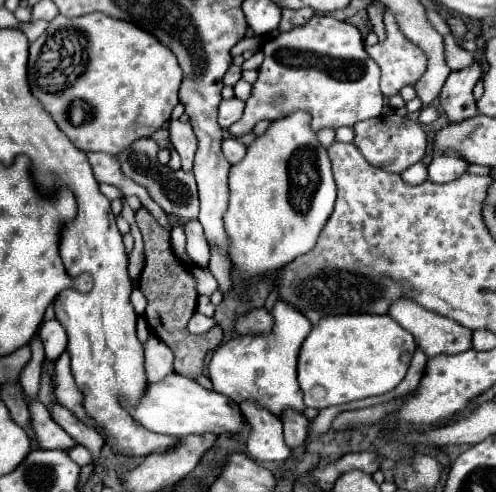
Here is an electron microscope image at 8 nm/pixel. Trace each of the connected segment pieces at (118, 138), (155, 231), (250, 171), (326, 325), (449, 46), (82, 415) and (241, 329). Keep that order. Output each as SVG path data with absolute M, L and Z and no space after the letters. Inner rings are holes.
M102 12L78 18L58 14L48 24L46 32L30 44L28 82L32 94L42 102L44 110L50 112L58 128L76 148L114 156L134 140L148 138L170 120L170 114L178 104L182 72L170 48L164 48L164 44L160 44L150 32L144 32L126 20L116 20L112 16L104 16Z
M140 208L136 212L136 222L138 228L142 230L144 238L144 254L146 254L146 264L140 274L140 290L148 298L146 306L146 320L150 324L150 330L174 352L174 370L182 376L188 378L198 378L204 368L204 356L214 350L222 342L222 328L216 326L216 332L206 332L200 336L194 336L188 332L186 324L196 312L196 282L188 270L186 264L182 264L170 250L170 236L166 230L162 230L150 212L146 208Z
M292 112L292 116L284 116L280 120L274 120L268 130L262 134L262 136L256 136L256 140L248 146L248 152L246 152L246 158L238 164L234 164L230 168L230 206L224 214L224 224L226 224L226 234L230 238L230 254L232 254L232 264L236 264L236 268L240 268L246 278L258 278L262 274L266 274L268 270L274 270L274 268L280 268L280 266L286 266L288 262L292 262L296 256L300 254L306 254L308 248L312 248L316 244L316 238L322 230L322 226L326 224L326 220L330 218L332 214L332 208L334 208L334 200L336 200L336 182L334 182L334 176L332 176L332 170L330 170L330 160L328 160L328 152L326 148L318 142L318 136L316 132L312 132L312 126L310 126L310 116L306 112Z
M388 314L324 316L304 340L298 356L298 382L304 392L304 404L322 410L388 394L404 380L414 352L414 336L400 328Z
M452 34L444 36L444 46L446 46L446 64L452 70L464 70L476 62L474 52L468 52L462 46L458 46L458 42Z
M64 352L58 360L56 360L56 390L54 390L56 398L60 404L64 404L66 408L70 408L82 422L90 424L86 412L82 410L80 402L82 402L82 394L74 384L74 378L70 374L70 356L68 352Z
M258 308L258 310L250 310L248 314L240 316L236 320L236 330L238 334L268 334L274 328L274 320L272 314L266 308Z

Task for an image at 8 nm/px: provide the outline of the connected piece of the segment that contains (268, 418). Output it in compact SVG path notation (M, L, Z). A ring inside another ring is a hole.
M244 400L240 404L244 418L252 426L248 438L248 454L258 462L268 460L286 460L290 456L290 448L282 438L282 422L278 416L268 412L268 408L260 408L256 402Z

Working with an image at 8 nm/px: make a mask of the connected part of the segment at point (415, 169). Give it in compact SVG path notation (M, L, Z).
M418 162L418 164L410 166L410 168L406 168L400 176L408 184L422 184L426 180L426 166L422 162Z

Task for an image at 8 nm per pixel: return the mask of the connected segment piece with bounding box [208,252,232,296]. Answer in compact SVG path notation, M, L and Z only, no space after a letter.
M212 252L212 258L210 258L210 264L208 264L208 270L216 276L218 284L220 284L220 292L226 296L230 286L232 286L232 278L230 278L230 272L232 272L232 266L230 262L226 262L226 258L222 254L216 254Z

